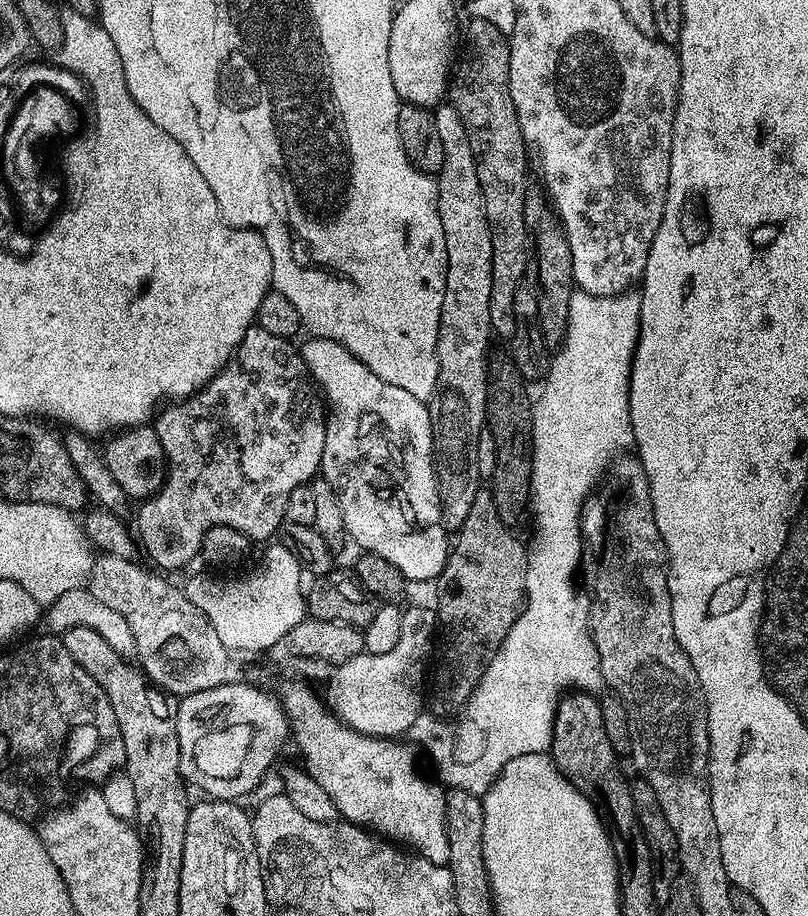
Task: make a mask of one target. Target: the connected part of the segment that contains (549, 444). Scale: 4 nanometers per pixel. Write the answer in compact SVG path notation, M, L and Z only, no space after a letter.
M579 290L573 291L564 342L551 357L542 384L544 393L535 397L532 406L530 516L532 512L536 533L532 536L532 544L530 540L528 552L528 577L524 587L526 603L514 626L510 626L510 634L506 634L502 646L486 666L478 686L464 707L459 709L460 721L456 724L456 732L427 714L421 714L410 731L411 743L424 743L425 750L436 759L436 768L448 788L461 788L483 797L509 762L522 758L524 754L538 754L551 749L556 704L565 690L593 694L605 691L598 650L592 641L590 605L578 583L578 573L582 568L580 511L584 508L584 499L592 495L601 483L608 465L633 447L628 395L632 359L639 337L639 295L591 296Z

